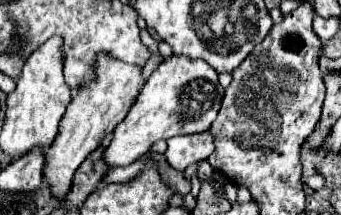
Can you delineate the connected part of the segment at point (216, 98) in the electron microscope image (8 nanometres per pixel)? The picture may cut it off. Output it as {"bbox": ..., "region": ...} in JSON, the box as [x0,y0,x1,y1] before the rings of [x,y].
{"bbox":[103,55,223,167],"region":[[[171,55],[149,77],[127,117],[115,127],[111,145],[103,151],[107,167],[125,167],[143,157],[159,139],[175,135],[193,135],[207,131],[215,121],[223,99],[223,87],[217,81],[217,71],[201,59],[185,59]]]}

